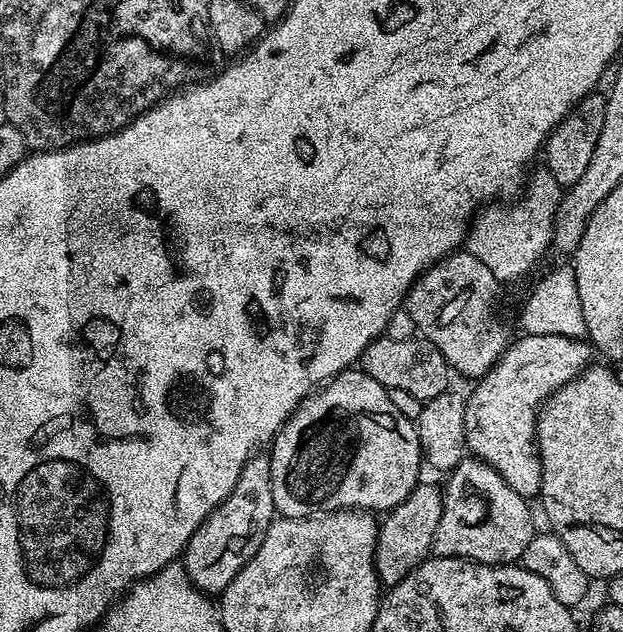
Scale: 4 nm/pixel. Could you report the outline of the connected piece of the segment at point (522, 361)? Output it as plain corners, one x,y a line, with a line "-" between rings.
536,334
518,337
502,353
501,358
486,371
486,375
477,381
470,396
465,397
464,434
466,446
471,457
490,464
516,490
516,494
527,498
537,497
542,491
542,463
538,457
538,437
534,435
534,427
538,425
538,409
543,400
556,388
561,388
578,375
591,363
592,348
585,339
556,334

